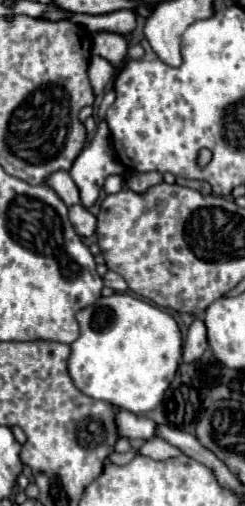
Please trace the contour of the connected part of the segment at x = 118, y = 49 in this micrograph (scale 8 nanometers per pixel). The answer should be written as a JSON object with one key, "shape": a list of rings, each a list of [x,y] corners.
{"shape":[[[95,32],[93,54],[107,58],[111,64],[119,64],[127,54],[127,40],[117,32]]]}

